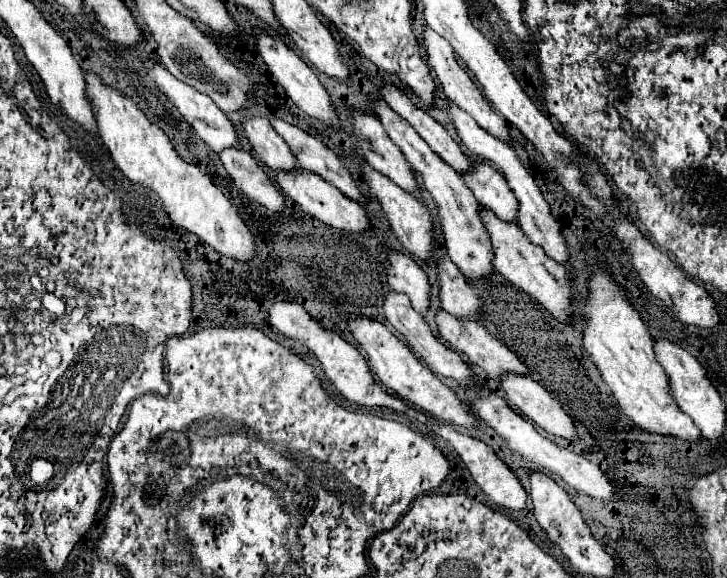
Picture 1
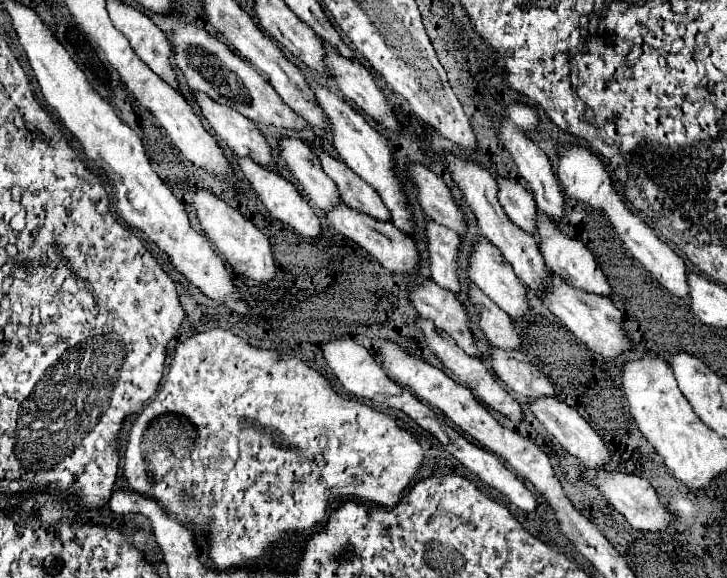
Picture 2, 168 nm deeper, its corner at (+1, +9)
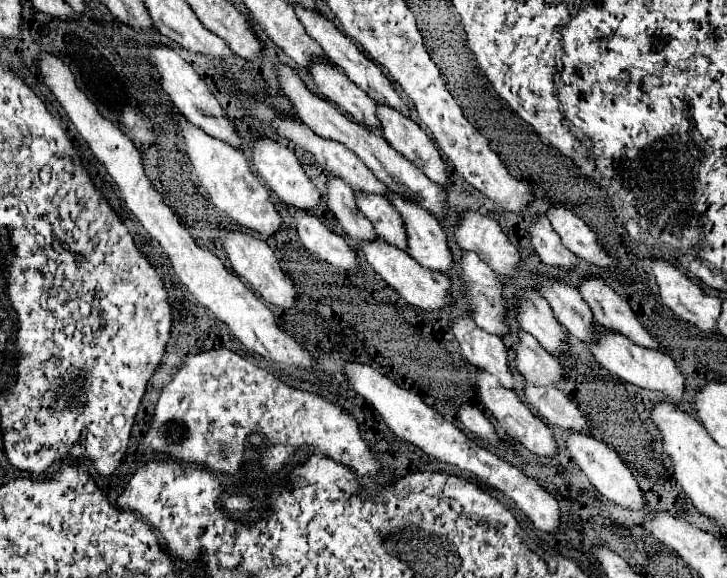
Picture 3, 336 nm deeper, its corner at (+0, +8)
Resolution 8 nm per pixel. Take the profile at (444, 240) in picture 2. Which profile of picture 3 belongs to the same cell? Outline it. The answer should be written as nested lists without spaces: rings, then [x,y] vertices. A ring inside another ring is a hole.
[[[464,251],[458,265],[462,267],[462,277],[466,279],[466,299],[474,309],[476,325],[498,337],[508,335],[506,303],[502,293],[504,283],[472,251]]]

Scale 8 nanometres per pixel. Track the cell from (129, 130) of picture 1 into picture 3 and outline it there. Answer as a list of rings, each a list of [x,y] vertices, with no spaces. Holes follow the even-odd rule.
[[[230,231],[226,241],[224,241],[224,249],[228,253],[228,259],[232,263],[234,273],[252,285],[252,289],[268,303],[282,307],[282,309],[290,309],[296,305],[296,291],[292,281],[284,275],[284,271],[278,265],[278,259],[274,255],[274,251],[258,237],[254,237],[248,231]]]

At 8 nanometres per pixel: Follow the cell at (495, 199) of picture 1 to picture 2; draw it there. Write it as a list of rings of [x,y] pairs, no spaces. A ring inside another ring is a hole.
[[[497,176],[499,186],[499,204],[505,208],[505,214],[515,222],[519,228],[535,234],[535,218],[537,218],[537,206],[531,196],[517,180],[511,180],[507,176]]]

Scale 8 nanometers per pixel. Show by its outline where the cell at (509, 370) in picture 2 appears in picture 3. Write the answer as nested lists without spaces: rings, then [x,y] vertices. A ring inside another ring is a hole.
[[[526,385],[524,395],[528,403],[534,407],[534,411],[538,411],[538,415],[548,423],[560,427],[566,433],[592,435],[592,429],[588,427],[586,417],[560,389]]]

